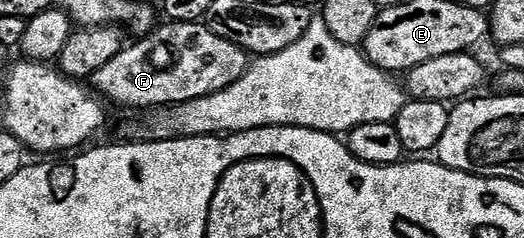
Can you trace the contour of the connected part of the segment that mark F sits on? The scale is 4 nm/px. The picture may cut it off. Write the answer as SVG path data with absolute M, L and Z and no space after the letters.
M181 21L179 23L164 22L160 23L153 31L146 36L136 39L136 44L128 43L122 50L121 54L117 54L117 58L113 58L105 66L101 66L101 70L97 70L97 74L93 77L93 88L100 97L112 100L115 104L120 104L123 108L153 108L151 110L160 110L173 104L184 104L190 100L196 100L202 96L212 96L221 90L225 90L229 86L233 86L233 82L237 82L239 78L246 74L249 67L249 53L246 48L237 46L233 42L229 42L229 38L221 38L221 34L217 34L206 23L189 21Z

